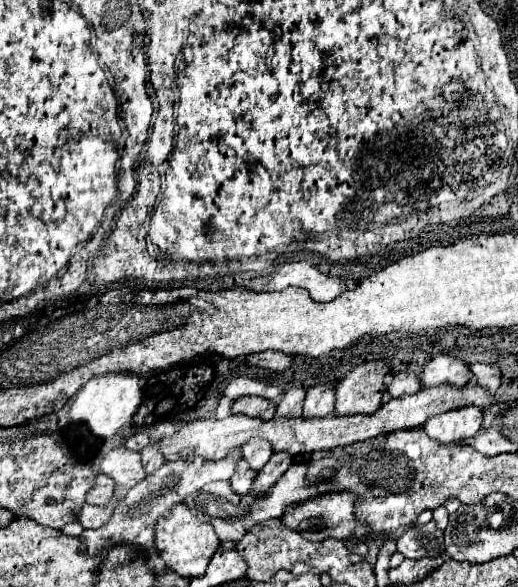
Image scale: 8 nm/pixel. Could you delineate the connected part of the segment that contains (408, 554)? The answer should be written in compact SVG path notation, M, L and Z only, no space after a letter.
M435 520L425 526L413 524L397 540L397 552L405 558L437 558L443 554L443 530L437 528Z

